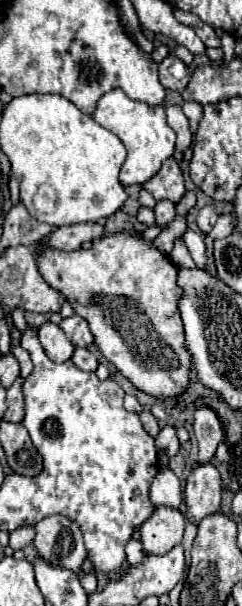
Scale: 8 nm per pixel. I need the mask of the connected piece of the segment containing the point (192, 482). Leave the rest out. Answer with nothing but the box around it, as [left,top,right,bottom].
[184,465,222,525]

